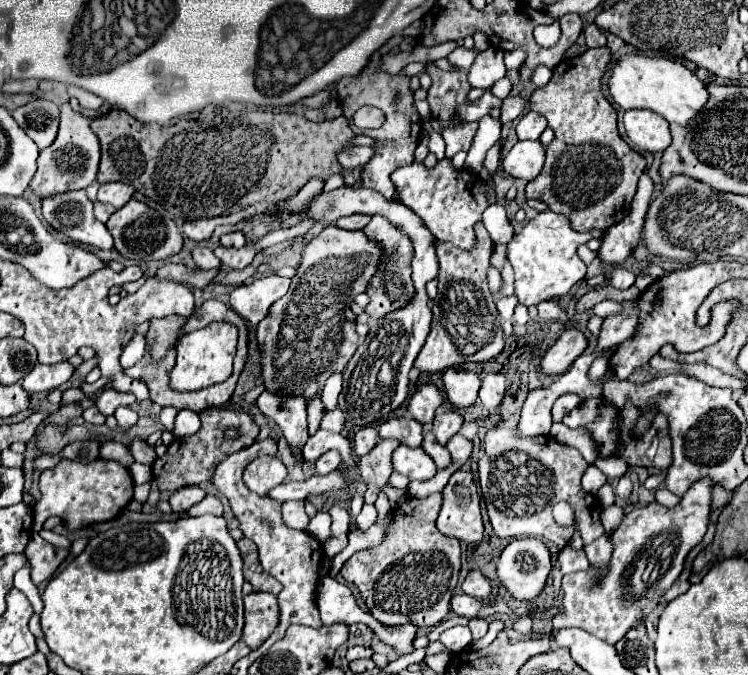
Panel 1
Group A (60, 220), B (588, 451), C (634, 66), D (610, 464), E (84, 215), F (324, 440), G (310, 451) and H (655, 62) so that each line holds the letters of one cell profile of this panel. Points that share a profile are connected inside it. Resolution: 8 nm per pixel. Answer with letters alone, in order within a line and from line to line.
A E
B
C H
D
F G

